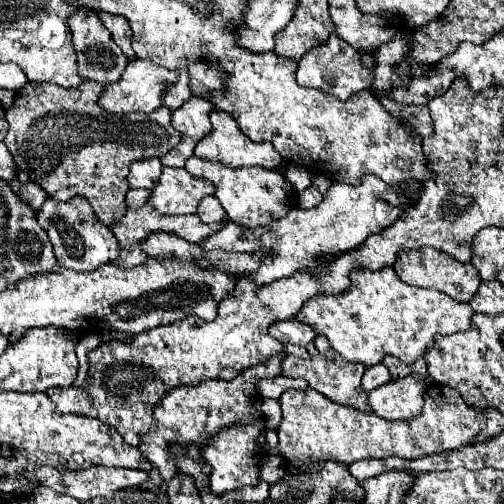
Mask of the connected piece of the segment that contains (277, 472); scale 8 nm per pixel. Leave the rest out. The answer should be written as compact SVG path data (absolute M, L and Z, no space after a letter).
M265 455L261 459L261 467L259 467L261 475L259 479L273 485L273 483L279 483L279 477L285 475L285 469L283 469L283 459L279 455Z

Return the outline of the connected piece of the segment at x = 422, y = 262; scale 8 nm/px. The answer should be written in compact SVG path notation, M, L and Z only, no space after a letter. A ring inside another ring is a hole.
M425 247L421 251L401 253L393 267L405 283L417 285L417 287L427 287L427 289L437 289L437 291L447 293L449 297L453 297L461 303L469 303L473 299L473 295L477 293L477 287L481 283L481 277L477 277L477 269L471 263L459 263L453 257L439 253L435 249L429 249L429 247Z

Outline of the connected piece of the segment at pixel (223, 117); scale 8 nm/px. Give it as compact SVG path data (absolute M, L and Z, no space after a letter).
M213 109L211 111L211 123L213 123L213 131L211 135L205 135L205 139L201 139L201 143L197 143L195 147L195 157L199 159L207 159L207 161L219 161L219 163L225 163L225 167L265 167L265 169L279 169L283 159L281 155L277 155L275 147L271 143L253 143L249 141L241 129L237 127L237 121L233 121L229 117L229 113L223 113L223 111L217 111Z

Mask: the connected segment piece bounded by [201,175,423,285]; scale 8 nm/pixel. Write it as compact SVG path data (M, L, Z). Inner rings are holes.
M363 175L359 185L349 183L333 183L329 191L325 193L323 201L311 209L291 209L285 217L277 219L275 223L269 223L267 227L257 229L245 229L233 221L229 221L221 231L205 239L201 245L203 249L225 249L225 251L257 251L261 247L273 249L273 257L263 259L263 265L255 273L247 273L253 277L259 285L277 281L281 277L289 277L297 269L309 269L319 271L321 263L317 261L323 253L341 253L349 251L357 245L361 245L367 235L381 231L383 227L389 227L393 221L397 221L403 215L403 207L395 207L385 203L383 193L397 193L405 199L409 195L423 195L423 185L415 179L403 183L401 187L389 187L375 175Z

